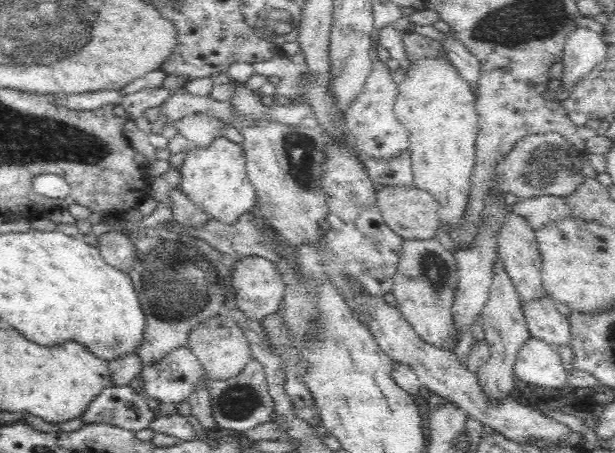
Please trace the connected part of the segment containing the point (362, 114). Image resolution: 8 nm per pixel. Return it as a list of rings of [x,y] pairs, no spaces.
[[[374,62],[364,88],[344,116],[345,128],[352,136],[355,148],[364,159],[389,160],[409,150],[409,132],[395,116],[395,98],[398,84],[392,81],[391,70],[386,63]]]

